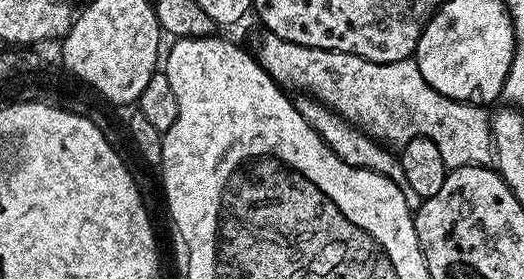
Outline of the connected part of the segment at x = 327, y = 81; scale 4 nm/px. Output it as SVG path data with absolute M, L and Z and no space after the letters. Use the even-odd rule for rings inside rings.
M261 26L250 29L246 40L245 43L249 51L253 53L258 60L258 64L274 81L284 88L294 86L310 92L322 103L334 108L341 115L337 116L332 109L325 108L320 101L313 100L310 96L295 95L293 97L296 110L300 110L304 122L308 122L308 126L312 126L312 130L316 130L316 134L320 134L323 142L328 144L339 158L348 162L348 166L367 168L392 182L396 182L396 186L400 186L400 194L404 194L404 202L408 202L408 206L412 210L417 209L420 198L416 194L416 190L412 190L408 178L404 178L401 159L395 153L393 156L384 145L377 144L373 138L392 146L394 151L400 152L412 138L428 137L430 141L436 142L439 147L439 153L443 157L447 171L459 169L460 166L466 165L491 167L495 161L489 111L481 105L465 104L459 100L448 99L446 95L433 90L432 86L428 86L428 82L424 80L417 59L413 57L401 59L398 62L376 63L370 59L360 58L359 55L348 54L346 51L328 51L320 50L318 47L300 46L299 43L288 42ZM345 118L364 128L373 138L368 133L361 132L356 125L349 124Z

